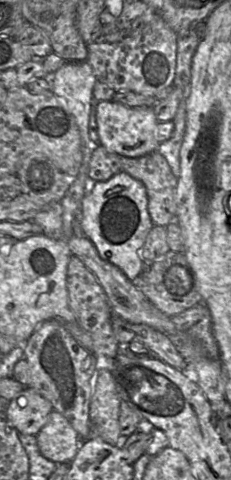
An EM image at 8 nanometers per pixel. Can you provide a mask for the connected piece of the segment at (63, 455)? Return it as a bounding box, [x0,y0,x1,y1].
[37,410,83,464]

